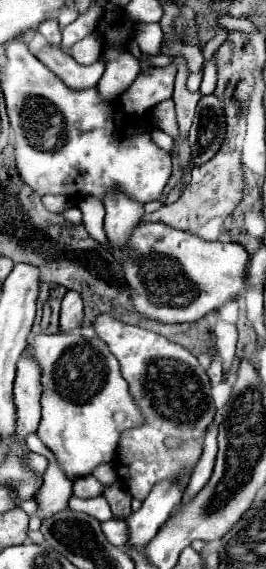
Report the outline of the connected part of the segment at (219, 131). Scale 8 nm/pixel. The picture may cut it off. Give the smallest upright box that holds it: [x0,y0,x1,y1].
[189,94,227,166]

